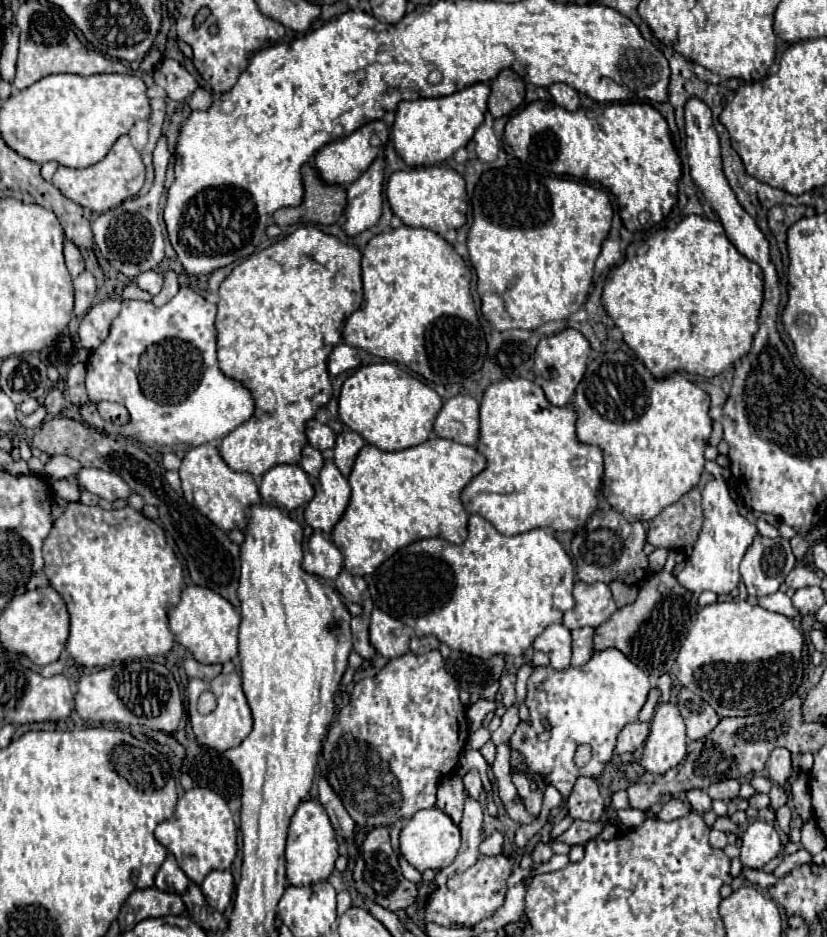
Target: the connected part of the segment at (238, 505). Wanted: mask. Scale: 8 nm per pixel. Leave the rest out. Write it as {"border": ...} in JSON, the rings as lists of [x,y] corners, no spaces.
{"border":[[[203,444],[203,446],[191,448],[183,458],[179,474],[181,474],[181,482],[183,482],[185,500],[189,500],[189,504],[197,508],[203,516],[207,516],[217,528],[221,528],[225,532],[233,530],[235,526],[237,526],[237,530],[247,528],[245,508],[249,508],[251,504],[261,502],[259,490],[257,490],[251,474],[233,472],[223,462],[217,446]]]}

